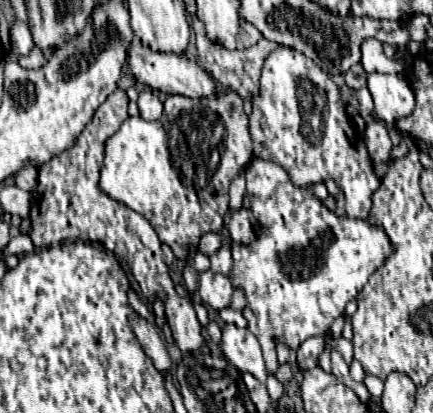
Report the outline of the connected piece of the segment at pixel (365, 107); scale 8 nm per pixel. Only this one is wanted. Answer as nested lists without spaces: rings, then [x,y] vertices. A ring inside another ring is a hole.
[[[363,87],[356,91],[356,98],[361,111],[371,115],[373,113],[373,99],[367,87]]]

